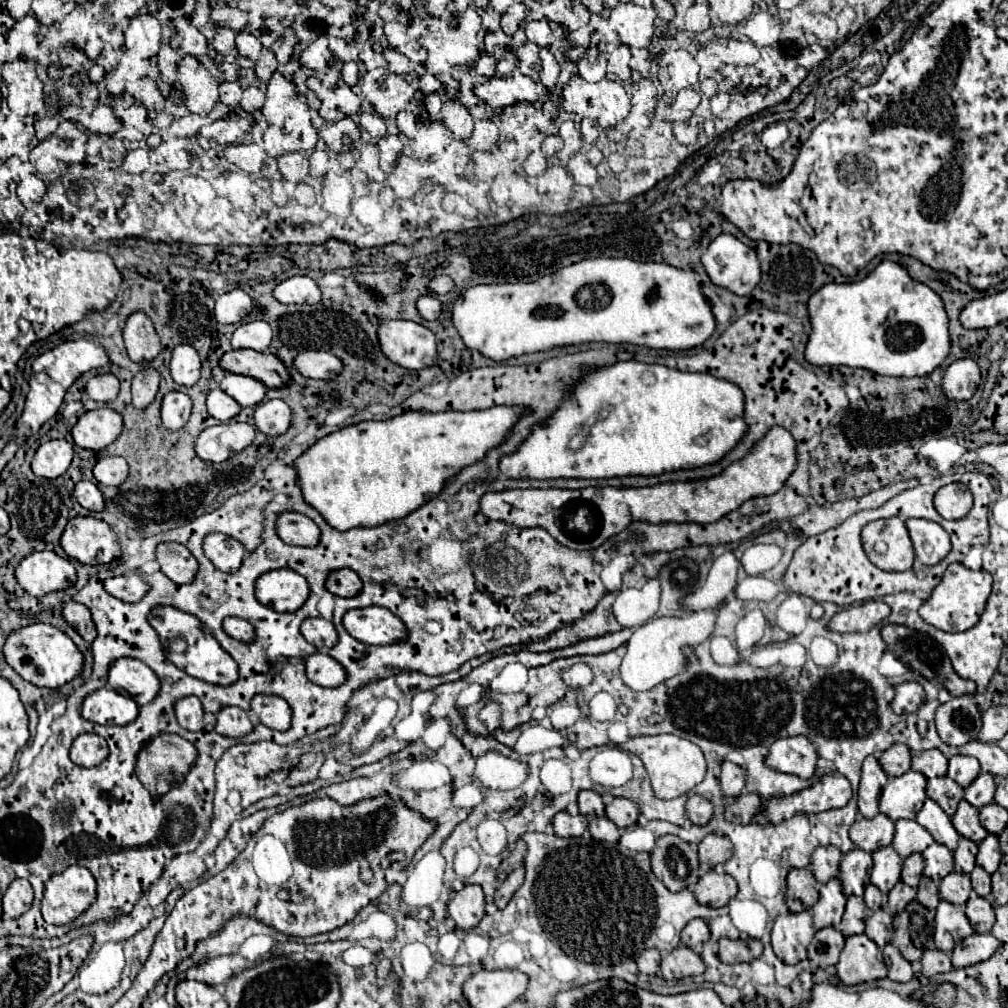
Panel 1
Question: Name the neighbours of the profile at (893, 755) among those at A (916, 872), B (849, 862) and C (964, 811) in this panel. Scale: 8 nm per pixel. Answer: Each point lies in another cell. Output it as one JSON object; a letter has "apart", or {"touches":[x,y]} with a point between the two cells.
{"A":"apart","B":"apart","C":"apart"}

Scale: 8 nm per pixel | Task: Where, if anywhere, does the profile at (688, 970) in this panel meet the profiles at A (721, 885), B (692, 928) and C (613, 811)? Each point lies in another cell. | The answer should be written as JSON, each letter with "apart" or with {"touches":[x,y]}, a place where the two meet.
{"A":"apart","B":{"touches":[688,946]},"C":"apart"}

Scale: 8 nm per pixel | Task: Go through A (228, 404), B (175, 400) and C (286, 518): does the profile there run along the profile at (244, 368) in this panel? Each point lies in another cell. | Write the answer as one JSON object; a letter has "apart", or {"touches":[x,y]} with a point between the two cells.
{"A":"apart","B":"apart","C":"apart"}

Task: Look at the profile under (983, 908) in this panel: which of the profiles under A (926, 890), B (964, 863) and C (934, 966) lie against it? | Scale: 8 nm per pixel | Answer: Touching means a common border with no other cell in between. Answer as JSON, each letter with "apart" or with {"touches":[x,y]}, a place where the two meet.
{"A":"apart","B":"apart","C":"apart"}

